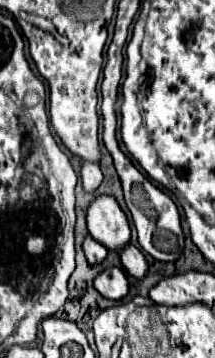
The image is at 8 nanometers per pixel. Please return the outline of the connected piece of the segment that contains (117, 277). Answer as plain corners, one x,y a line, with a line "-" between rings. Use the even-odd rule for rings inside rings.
107,267
105,271
101,271
93,279
93,285
103,297
113,299
113,301
123,299
127,295
127,291
129,291
129,283
127,283
125,271
117,269
117,267

